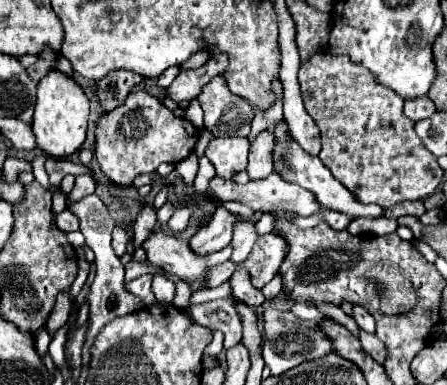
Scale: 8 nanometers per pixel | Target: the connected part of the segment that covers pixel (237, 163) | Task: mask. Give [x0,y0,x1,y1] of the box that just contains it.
[205,138,247,182]

